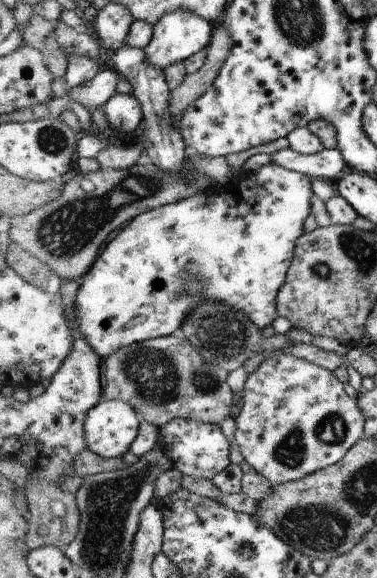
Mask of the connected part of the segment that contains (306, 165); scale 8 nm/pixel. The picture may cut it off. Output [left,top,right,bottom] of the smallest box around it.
[271,148,350,183]

